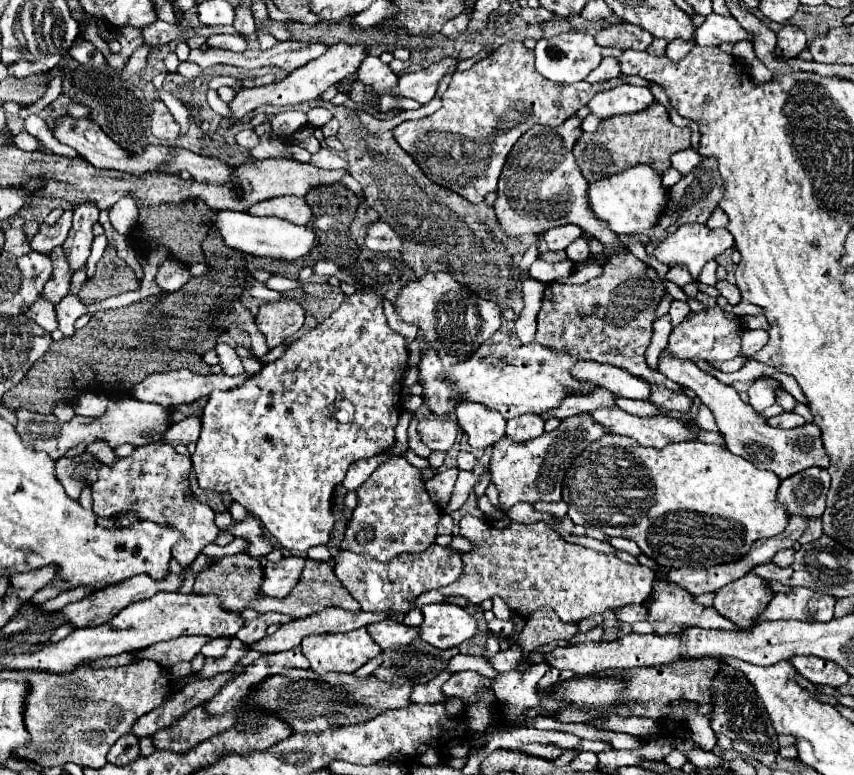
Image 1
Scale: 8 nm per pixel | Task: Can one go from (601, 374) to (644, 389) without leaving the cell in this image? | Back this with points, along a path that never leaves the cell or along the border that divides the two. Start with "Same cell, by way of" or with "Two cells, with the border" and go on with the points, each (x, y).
Same cell, by way of (602, 381)

